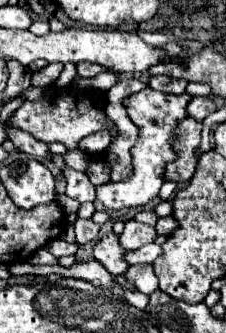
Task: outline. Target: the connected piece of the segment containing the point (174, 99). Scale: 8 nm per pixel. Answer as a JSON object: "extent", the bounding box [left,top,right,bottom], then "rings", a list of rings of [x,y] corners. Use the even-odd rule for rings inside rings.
{"extent":[97,87,191,209],"rings":[[[151,87],[129,95],[123,99],[123,105],[131,117],[131,121],[139,129],[139,139],[131,149],[131,175],[125,181],[113,183],[113,189],[97,189],[97,195],[115,195],[115,209],[135,209],[147,205],[151,199],[159,195],[159,189],[165,181],[165,165],[177,159],[177,153],[171,147],[175,137],[175,129],[179,119],[187,117],[187,103],[191,95],[167,95],[161,91],[153,91]]]}

